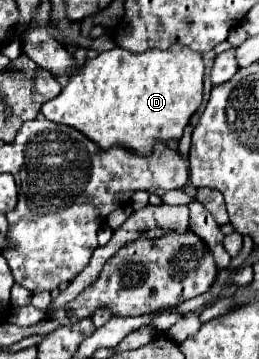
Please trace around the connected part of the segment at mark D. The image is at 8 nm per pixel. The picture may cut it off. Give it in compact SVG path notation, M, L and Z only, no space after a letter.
M172 45L166 51L150 49L146 53L132 53L122 47L100 53L96 59L88 59L80 73L70 77L70 83L62 93L42 105L42 115L54 123L68 125L84 133L104 151L114 145L130 149L136 155L148 155L156 143L180 139L190 117L203 101L204 61L200 53L194 53L186 45Z

